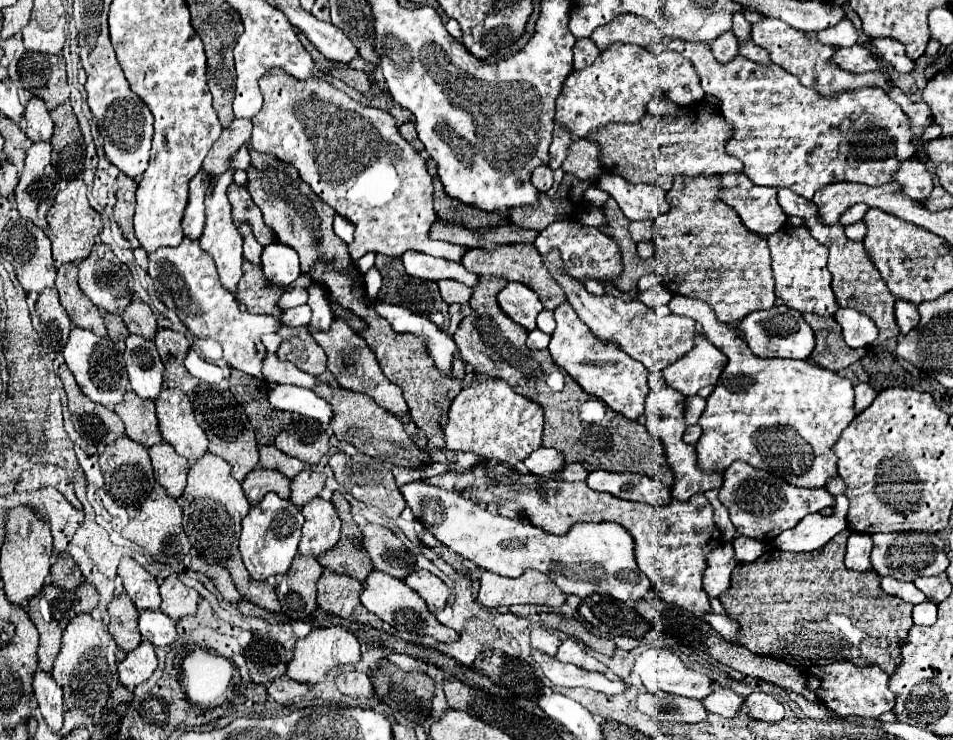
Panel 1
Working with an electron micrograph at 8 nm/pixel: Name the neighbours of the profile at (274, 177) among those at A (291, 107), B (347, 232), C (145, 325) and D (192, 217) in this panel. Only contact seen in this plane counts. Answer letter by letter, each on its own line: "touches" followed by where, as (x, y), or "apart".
A: touches (299, 175)
B: touches (335, 232)
C: apart
D: apart

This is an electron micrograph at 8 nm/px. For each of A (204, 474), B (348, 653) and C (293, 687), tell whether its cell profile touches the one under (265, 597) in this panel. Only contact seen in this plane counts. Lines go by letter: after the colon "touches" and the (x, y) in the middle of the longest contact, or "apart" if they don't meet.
A: touches (229, 558)
B: apart
C: apart

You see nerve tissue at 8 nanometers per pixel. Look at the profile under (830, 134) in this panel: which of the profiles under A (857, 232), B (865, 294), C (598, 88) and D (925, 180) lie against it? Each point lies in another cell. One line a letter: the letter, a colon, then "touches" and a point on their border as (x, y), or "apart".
A: apart
B: touches (794, 192)
C: touches (681, 56)
D: touches (900, 166)

